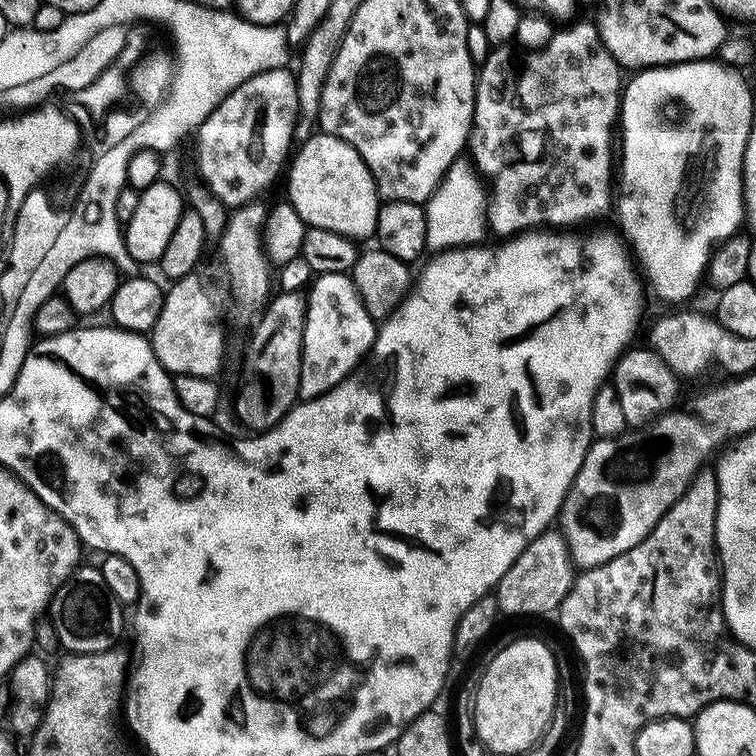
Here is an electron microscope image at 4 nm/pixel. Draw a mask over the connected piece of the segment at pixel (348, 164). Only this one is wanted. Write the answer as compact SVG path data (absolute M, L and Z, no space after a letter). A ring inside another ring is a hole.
M317 131L307 137L301 144L304 145L301 148L299 145L295 149L294 155L286 168L286 180L288 176L287 203L292 204L294 210L298 210L298 214L309 228L320 227L322 230L347 236L349 240L355 242L361 242L367 236L368 239L375 237L378 210L382 203L382 197L376 191L376 179L370 174L366 162L362 162L358 150L354 150L354 146L350 146L342 138L322 131Z

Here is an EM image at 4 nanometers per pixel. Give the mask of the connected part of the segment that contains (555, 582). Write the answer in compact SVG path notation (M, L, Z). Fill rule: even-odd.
M549 530L542 533L506 570L494 589L494 595L499 611L508 616L544 616L547 612L555 613L566 594L572 588L574 565L568 555L568 547L559 531Z

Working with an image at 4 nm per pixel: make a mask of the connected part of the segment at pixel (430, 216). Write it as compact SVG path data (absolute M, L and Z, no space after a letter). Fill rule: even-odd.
M461 158L450 166L434 194L426 201L426 242L432 250L466 248L481 243L488 227L486 184L473 161Z

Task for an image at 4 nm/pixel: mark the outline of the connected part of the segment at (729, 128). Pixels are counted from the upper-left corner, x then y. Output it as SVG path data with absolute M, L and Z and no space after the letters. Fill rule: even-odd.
M716 58L688 60L685 64L665 64L663 68L646 68L637 71L633 75L636 77L629 84L627 81L622 88L618 113L618 192L619 195L621 192L624 197L621 200L619 197L615 201L614 208L620 211L620 224L625 232L623 235L646 275L647 283L650 286L652 283L657 294L672 304L680 304L683 300L688 299L691 301L695 297L697 289L702 284L700 278L702 280L705 277L706 267L713 255L712 247L715 244L715 248L723 245L735 237L741 231L739 230L740 224L742 228L746 220L744 214L744 155L746 154L748 135L754 127L754 120L752 120L752 92L748 89L748 84L740 72L743 71L722 64Z

